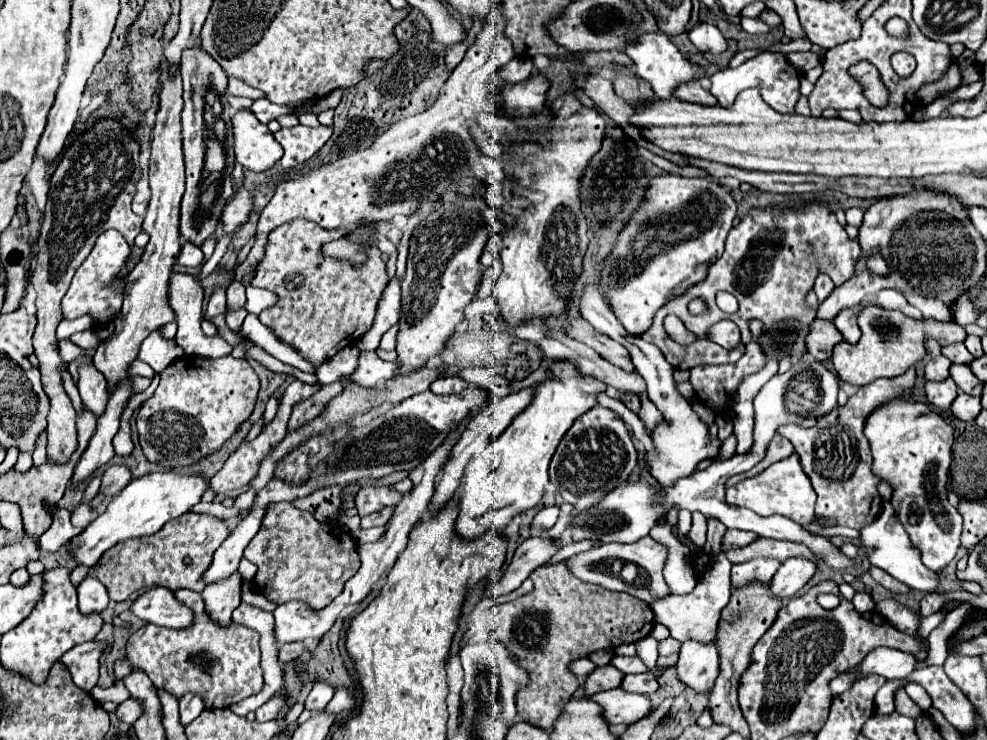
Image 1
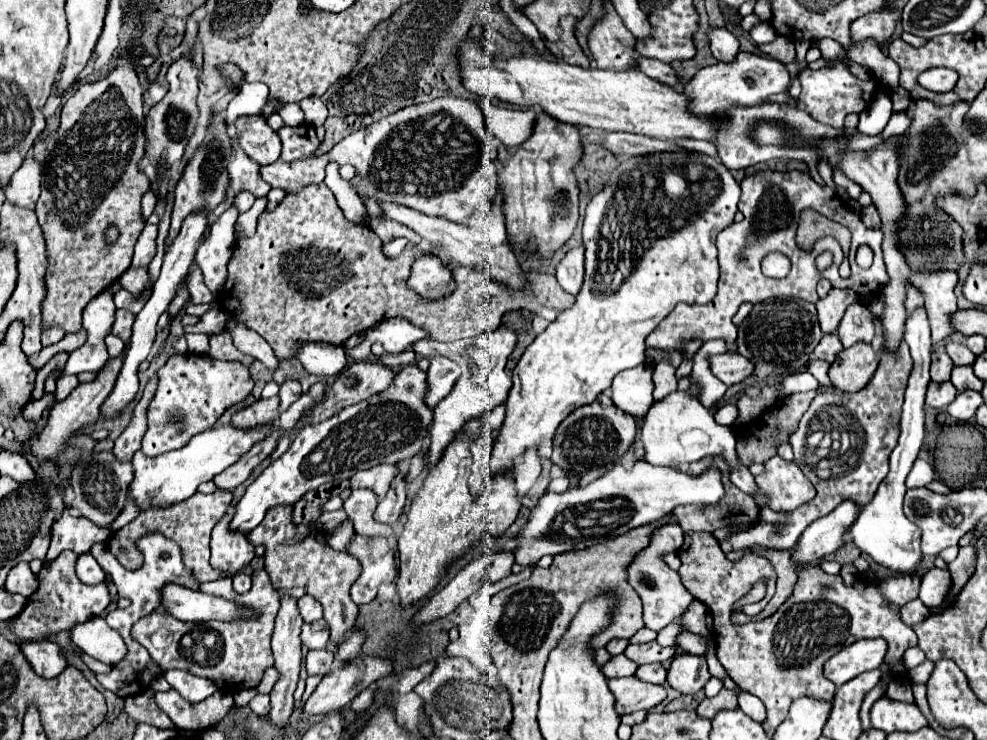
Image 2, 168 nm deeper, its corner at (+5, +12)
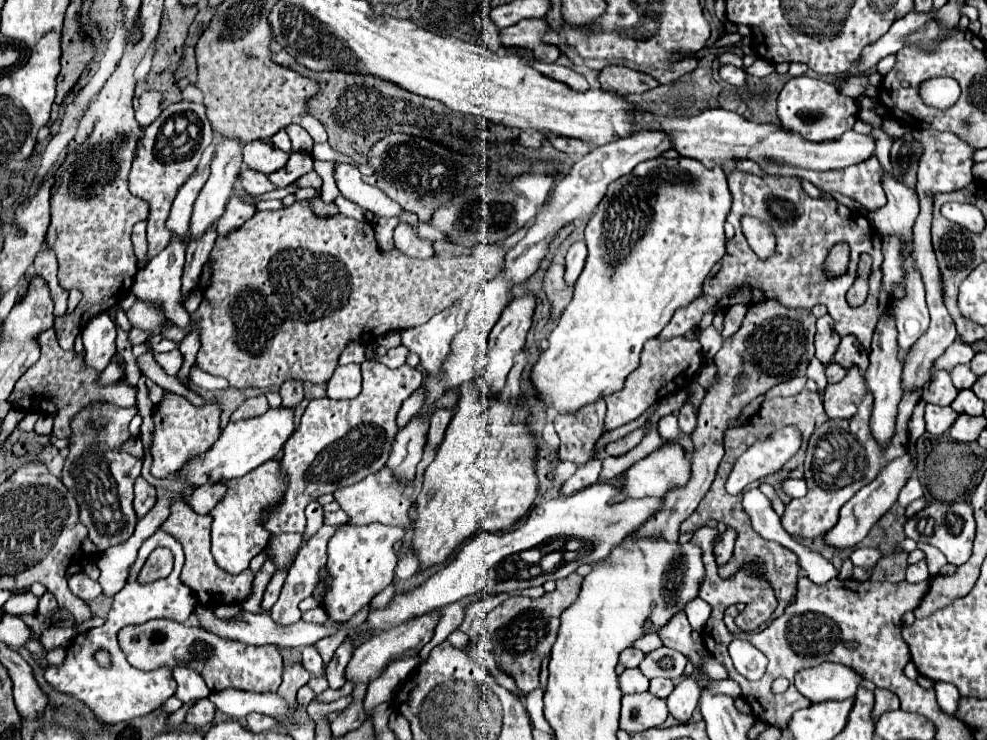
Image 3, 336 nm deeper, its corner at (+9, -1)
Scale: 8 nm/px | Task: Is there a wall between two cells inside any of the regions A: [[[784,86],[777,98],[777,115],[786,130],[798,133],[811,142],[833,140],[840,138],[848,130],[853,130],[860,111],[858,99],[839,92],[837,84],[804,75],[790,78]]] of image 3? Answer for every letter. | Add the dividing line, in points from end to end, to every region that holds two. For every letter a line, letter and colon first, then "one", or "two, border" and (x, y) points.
A: one

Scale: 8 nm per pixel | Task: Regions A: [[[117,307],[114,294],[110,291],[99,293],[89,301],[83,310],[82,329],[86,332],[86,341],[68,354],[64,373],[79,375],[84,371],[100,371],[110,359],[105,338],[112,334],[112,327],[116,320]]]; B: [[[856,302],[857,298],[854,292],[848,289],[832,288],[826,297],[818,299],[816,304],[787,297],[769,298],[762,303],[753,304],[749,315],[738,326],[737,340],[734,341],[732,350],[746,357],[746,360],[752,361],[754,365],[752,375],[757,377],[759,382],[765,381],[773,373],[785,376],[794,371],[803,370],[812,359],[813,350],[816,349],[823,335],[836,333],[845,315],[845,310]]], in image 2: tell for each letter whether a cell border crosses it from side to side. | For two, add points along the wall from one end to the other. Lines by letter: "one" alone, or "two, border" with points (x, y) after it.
A: one
B: two, border (816, 304), (818, 325), (824, 333)

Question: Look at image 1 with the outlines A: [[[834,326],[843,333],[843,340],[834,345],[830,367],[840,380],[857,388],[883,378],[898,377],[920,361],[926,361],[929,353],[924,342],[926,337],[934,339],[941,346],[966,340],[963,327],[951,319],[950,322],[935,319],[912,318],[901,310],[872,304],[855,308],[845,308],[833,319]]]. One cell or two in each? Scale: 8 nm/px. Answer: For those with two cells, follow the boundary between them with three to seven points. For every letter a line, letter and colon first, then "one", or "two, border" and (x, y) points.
A: two, border (857, 310), (855, 317), (860, 336), (853, 343), (846, 339), (843, 340)

